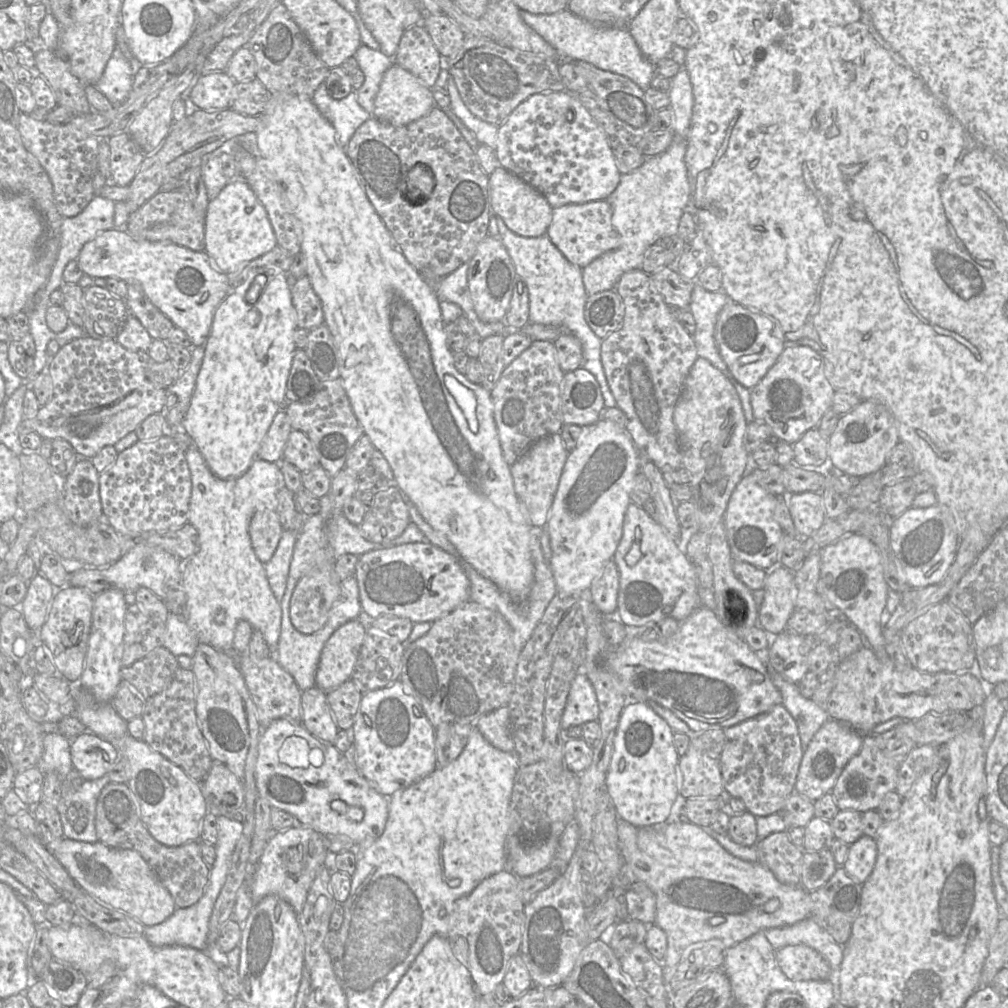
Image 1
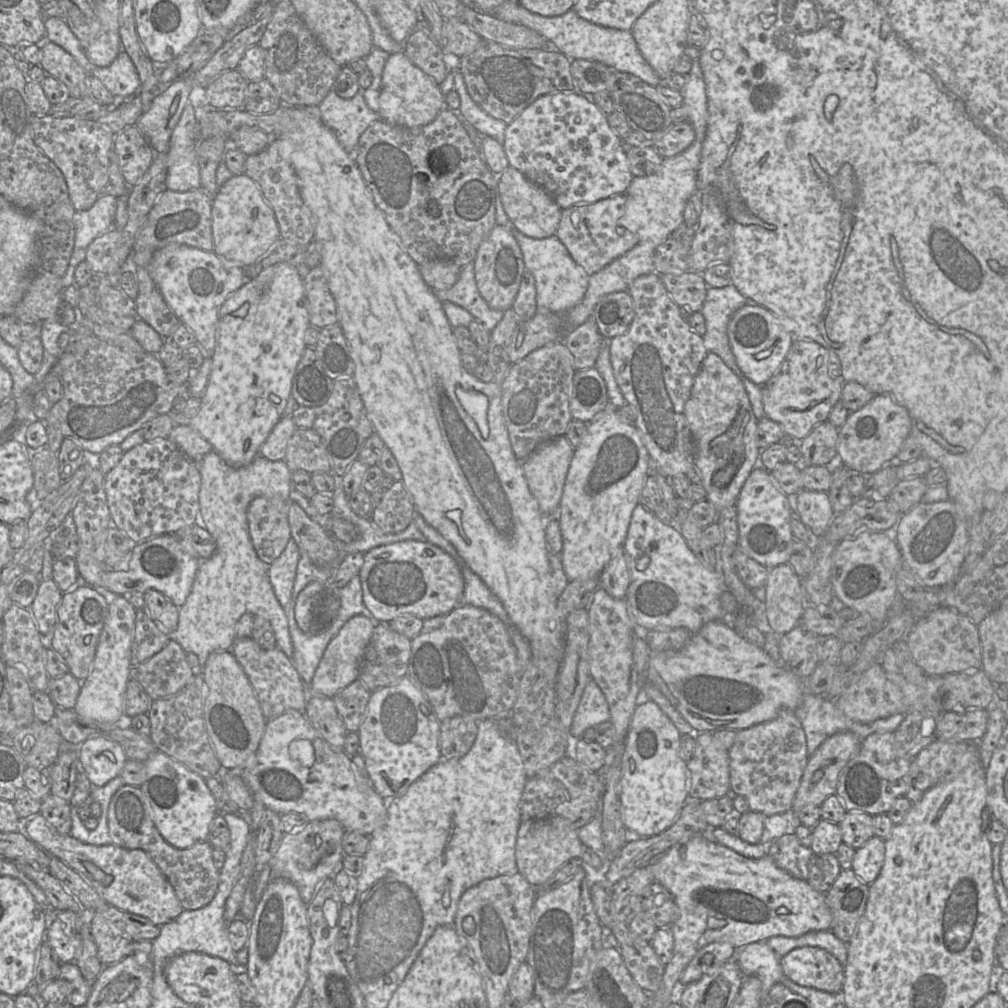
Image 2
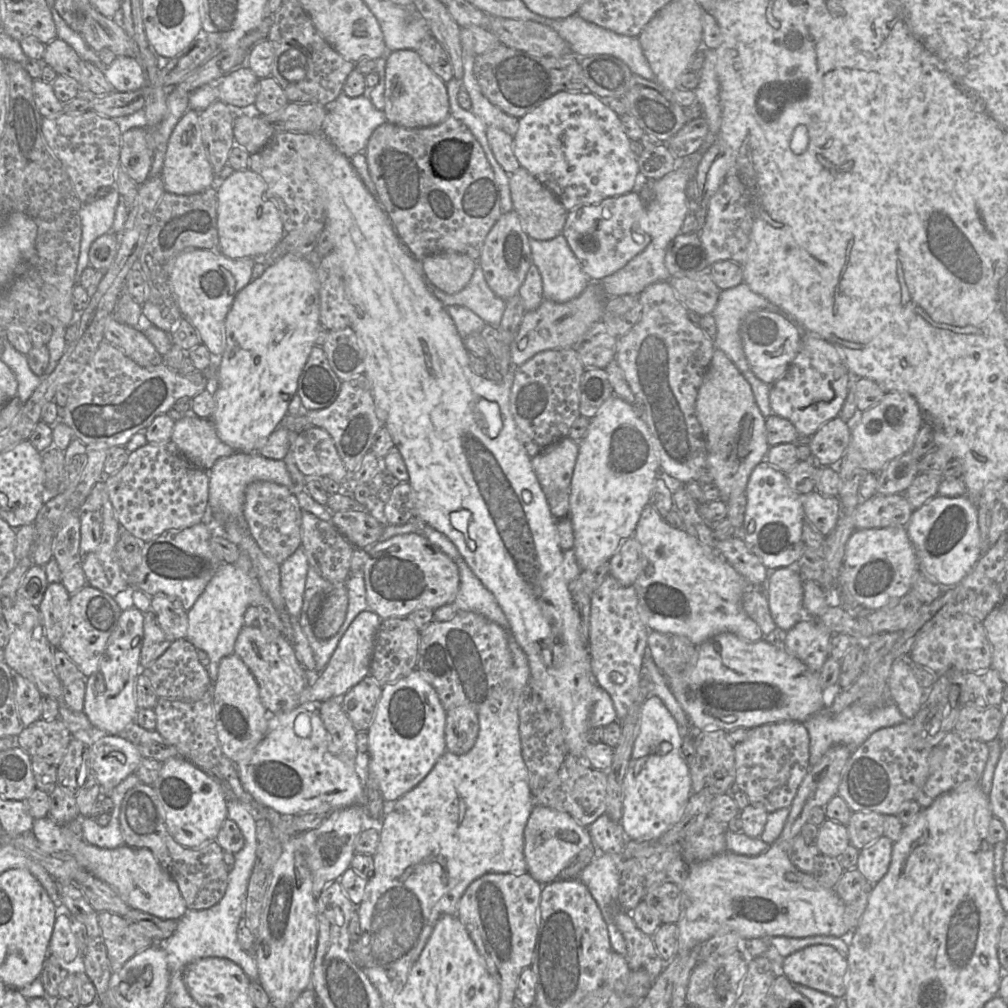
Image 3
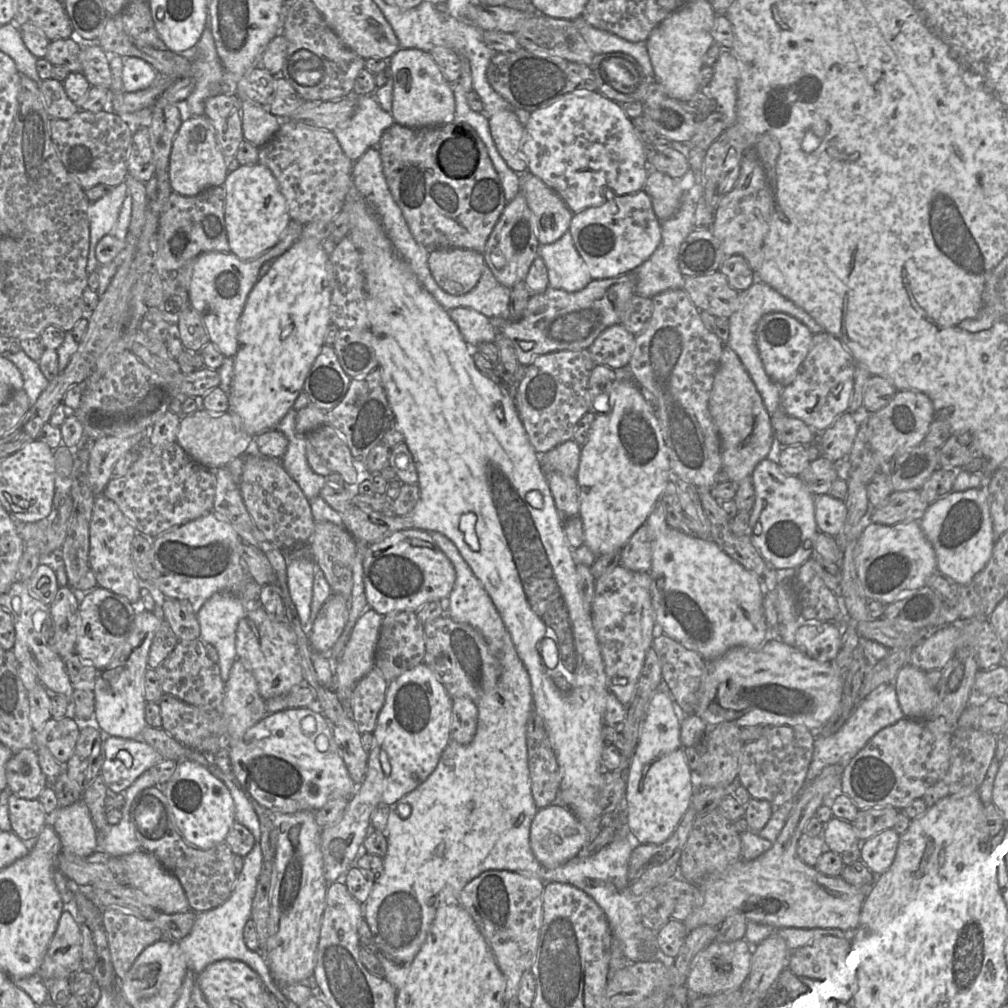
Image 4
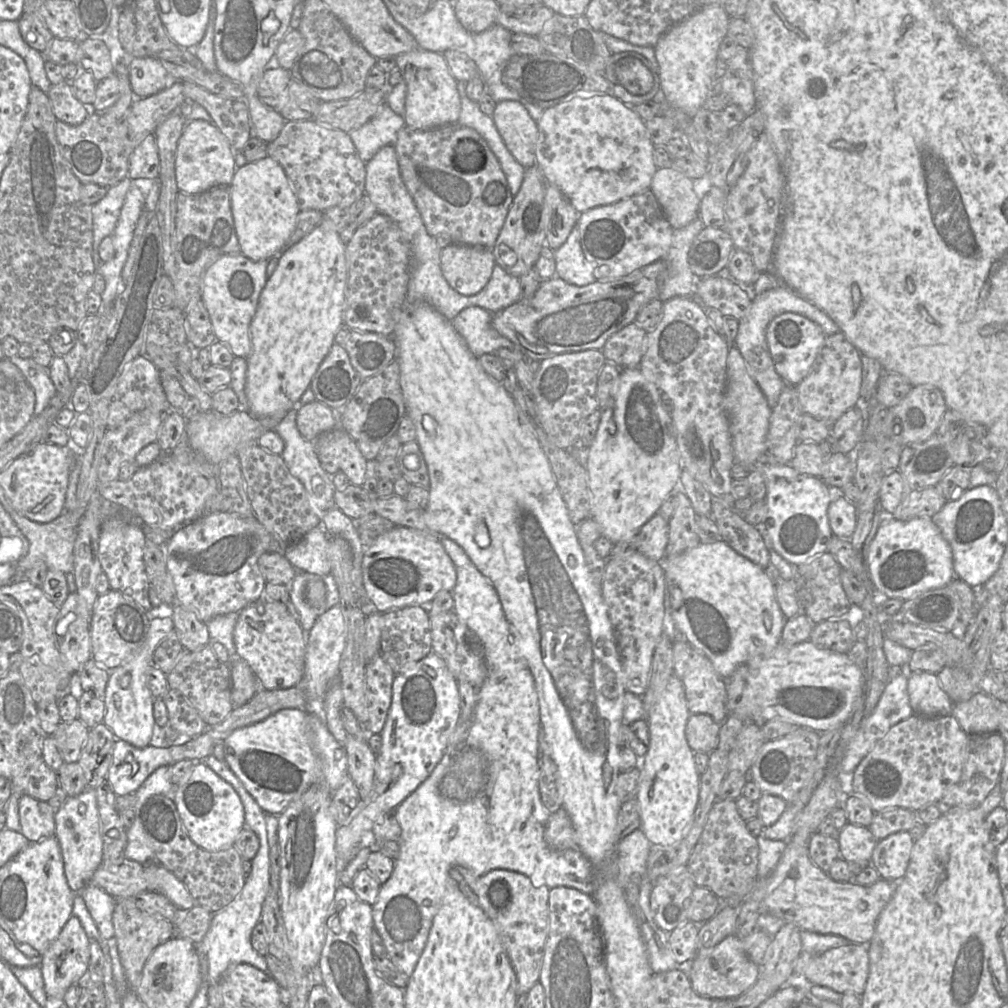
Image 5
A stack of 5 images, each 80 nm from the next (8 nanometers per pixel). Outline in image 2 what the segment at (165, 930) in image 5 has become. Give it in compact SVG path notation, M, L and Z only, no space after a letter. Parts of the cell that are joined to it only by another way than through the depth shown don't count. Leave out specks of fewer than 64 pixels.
M94 916L91 930L102 964L115 964L135 952L134 941L101 916Z

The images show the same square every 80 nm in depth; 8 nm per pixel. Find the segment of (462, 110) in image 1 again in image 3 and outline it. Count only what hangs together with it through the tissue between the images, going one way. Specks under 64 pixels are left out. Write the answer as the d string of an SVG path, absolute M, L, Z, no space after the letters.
M463 52L464 75L462 81L471 99L471 112L478 116L487 127L494 126L513 136L517 131L519 118L504 113L492 105L482 94L474 75L475 56Z

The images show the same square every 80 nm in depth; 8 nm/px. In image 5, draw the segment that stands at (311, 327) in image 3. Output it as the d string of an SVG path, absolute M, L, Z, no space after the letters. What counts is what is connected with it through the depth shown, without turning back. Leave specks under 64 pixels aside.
M319 225L297 243L284 250L272 275L259 297L255 315L250 323L252 350L245 358L247 372L245 394L249 413L266 417L278 412L288 412L298 405L319 365L334 344L337 330L343 325L343 307L347 284L345 243L340 234L324 230Z

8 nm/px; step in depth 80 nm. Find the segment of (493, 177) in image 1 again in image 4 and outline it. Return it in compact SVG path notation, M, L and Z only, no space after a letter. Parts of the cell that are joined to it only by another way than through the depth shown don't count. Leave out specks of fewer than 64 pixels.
M529 170L519 173L519 189L533 214L539 243L558 240L569 229L573 212L552 188Z

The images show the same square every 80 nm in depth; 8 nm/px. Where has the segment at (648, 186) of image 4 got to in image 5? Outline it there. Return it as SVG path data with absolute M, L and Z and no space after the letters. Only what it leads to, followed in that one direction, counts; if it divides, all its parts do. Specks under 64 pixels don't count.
M672 167L658 168L650 189L659 202L667 220L674 229L680 229L699 217L700 199L693 189L693 180Z

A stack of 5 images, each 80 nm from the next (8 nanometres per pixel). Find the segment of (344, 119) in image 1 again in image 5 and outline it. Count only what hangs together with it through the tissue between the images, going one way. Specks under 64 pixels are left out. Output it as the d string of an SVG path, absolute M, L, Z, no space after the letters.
M384 104L368 122L348 135L360 159L367 162L380 148L394 145L398 131L404 126L404 118Z

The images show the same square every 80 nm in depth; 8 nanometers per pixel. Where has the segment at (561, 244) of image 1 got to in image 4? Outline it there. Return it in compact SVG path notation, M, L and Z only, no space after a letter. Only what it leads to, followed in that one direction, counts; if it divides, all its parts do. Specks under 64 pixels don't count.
M643 190L611 197L599 206L573 213L568 230L593 280L617 277L634 271L654 252L661 241L661 220L653 210L651 198Z

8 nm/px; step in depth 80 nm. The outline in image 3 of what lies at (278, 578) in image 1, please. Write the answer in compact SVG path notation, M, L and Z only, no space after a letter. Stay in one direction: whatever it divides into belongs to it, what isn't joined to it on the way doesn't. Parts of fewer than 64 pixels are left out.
M302 547L297 548L280 564L281 594L291 617L298 617L302 613L309 568L309 562Z

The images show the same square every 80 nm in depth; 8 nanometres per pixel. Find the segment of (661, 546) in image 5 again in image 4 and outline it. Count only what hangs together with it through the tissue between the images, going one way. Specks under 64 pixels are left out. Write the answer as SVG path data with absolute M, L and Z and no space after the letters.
M642 524L620 549L620 564L631 571L648 572L652 563L652 545L649 530Z

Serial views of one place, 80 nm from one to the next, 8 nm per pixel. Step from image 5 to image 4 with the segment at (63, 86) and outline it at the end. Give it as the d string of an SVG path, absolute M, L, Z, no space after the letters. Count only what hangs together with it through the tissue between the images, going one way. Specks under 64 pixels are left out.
M47 79L37 84L51 119L68 119L79 111L75 102L67 96L61 81Z

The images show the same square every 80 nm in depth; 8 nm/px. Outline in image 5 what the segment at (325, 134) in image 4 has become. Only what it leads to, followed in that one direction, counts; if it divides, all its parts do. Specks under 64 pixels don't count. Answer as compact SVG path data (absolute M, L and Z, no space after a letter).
M313 119L286 121L279 135L267 144L267 156L283 168L300 210L324 212L332 207L348 208L364 194L365 162L360 159L348 133L321 125Z

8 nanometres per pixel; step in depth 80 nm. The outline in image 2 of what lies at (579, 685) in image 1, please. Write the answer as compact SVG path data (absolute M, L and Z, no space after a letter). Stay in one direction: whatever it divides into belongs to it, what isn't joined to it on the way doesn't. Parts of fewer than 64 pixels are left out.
M590 680L582 693L568 733L574 738L581 738L587 729L609 721L610 717L608 702L603 692Z

